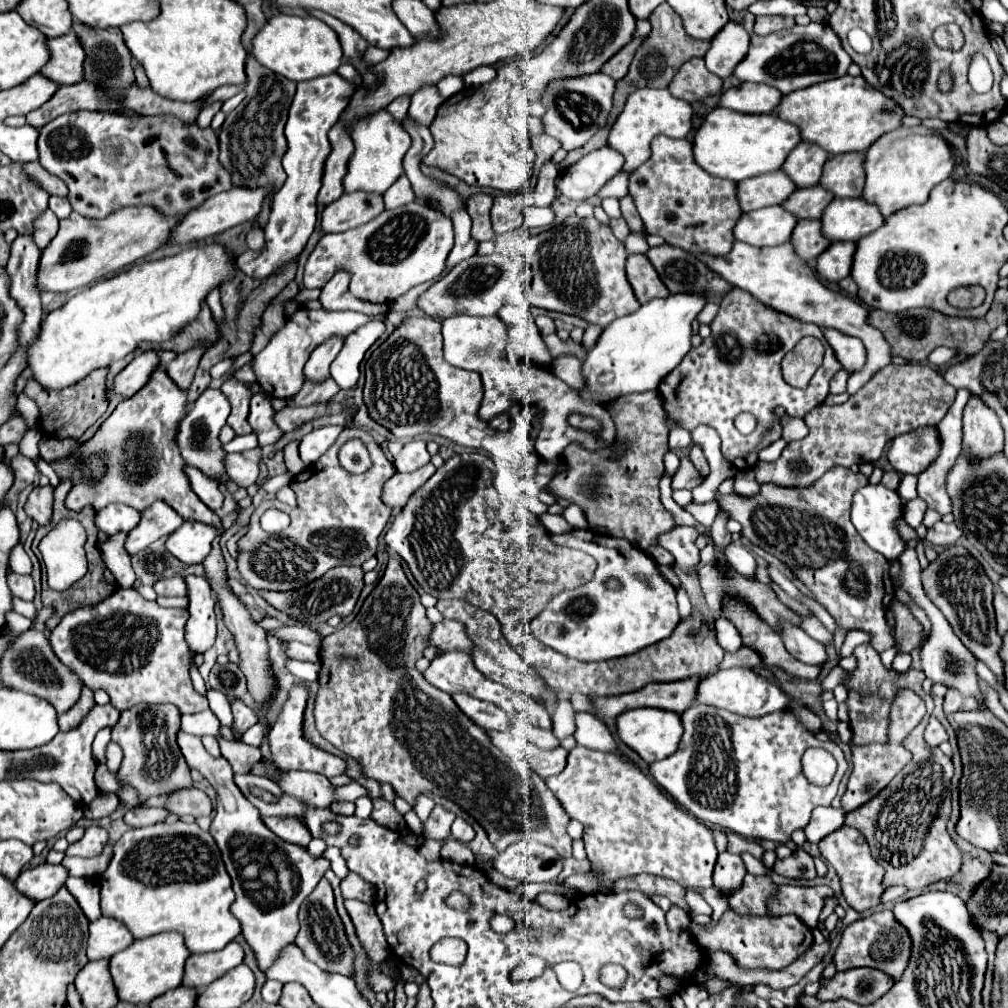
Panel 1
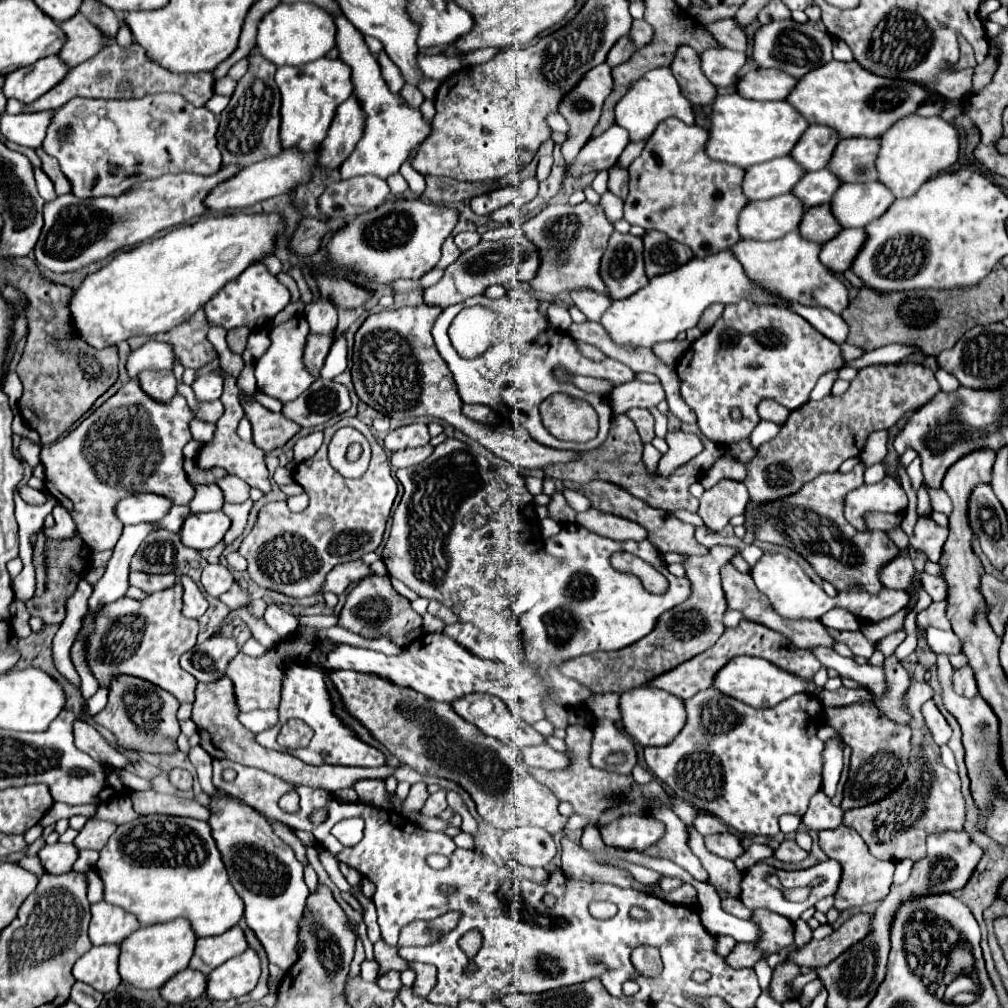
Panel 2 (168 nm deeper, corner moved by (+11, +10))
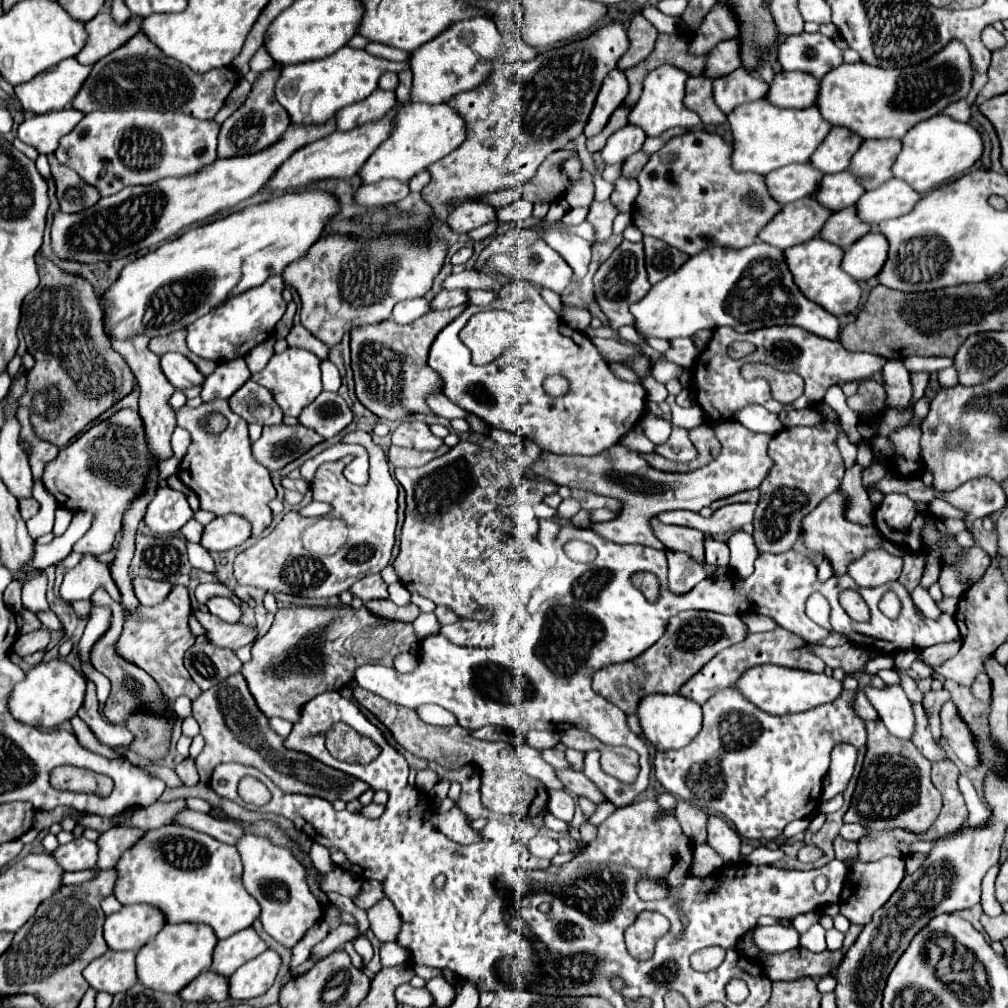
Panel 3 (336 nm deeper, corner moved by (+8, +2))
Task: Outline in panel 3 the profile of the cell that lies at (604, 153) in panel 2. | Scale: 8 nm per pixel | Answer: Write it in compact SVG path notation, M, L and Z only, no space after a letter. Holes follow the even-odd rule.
M625 125L619 131L615 131L609 139L607 145L603 147L601 155L603 161L609 163L623 163L629 155L641 151L643 141L645 141L645 131L637 129L637 125Z

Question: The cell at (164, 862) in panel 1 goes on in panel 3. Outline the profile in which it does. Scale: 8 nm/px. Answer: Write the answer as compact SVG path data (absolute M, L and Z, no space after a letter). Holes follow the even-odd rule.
M181 825L147 831L135 847L123 853L117 863L117 873L115 897L123 905L155 905L165 913L167 923L207 923L219 939L251 927L261 913L255 897L243 887L243 865L237 849Z

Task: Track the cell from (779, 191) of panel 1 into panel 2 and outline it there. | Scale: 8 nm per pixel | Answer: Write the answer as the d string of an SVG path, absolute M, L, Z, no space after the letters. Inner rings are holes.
M780 157L778 161L766 161L766 165L754 165L746 169L742 181L742 193L750 201L770 199L782 193L790 193L790 189L800 181L804 169L792 161L792 157Z

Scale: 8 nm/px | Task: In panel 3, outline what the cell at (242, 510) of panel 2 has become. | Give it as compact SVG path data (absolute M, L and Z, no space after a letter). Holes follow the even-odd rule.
M221 399L202 403L197 409L183 405L181 409L175 411L175 417L177 417L177 427L187 429L191 435L191 445L185 457L181 459L177 477L191 491L197 493L201 509L211 511L216 516L225 516L227 513L243 515L253 525L253 537L261 537L261 533L271 523L269 501L275 499L277 491L271 483L269 471L261 463L257 463L251 453L251 439L247 435L247 423L229 409L227 400ZM209 413L221 413L227 417L229 425L221 435L209 435L201 427L201 421Z

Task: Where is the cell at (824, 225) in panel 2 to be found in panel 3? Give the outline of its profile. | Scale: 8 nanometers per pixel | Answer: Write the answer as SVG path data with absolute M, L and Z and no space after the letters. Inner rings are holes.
M851 205L829 217L829 221L825 223L825 227L821 231L821 237L843 249L849 249L857 239L861 239L863 235L867 235L873 229L875 229L873 225L869 225L857 217L857 209L855 209L855 205Z

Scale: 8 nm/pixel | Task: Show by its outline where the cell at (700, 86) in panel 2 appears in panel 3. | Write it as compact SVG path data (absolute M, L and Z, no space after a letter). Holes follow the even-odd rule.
M689 77L687 87L685 87L685 101L689 109L693 109L703 125L721 125L727 121L727 115L715 105L713 101L713 91L711 91L711 81L705 77Z

